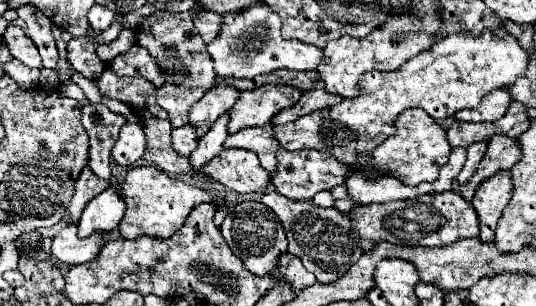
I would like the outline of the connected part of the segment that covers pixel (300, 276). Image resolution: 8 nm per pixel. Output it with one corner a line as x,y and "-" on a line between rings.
285,252
283,254
283,262
281,262
281,268
277,268
277,272
273,272
275,278
285,278
289,284
293,284
293,288
297,290
303,290
307,286
313,286
317,280
311,272
307,272
301,264
301,260
297,260
297,256

